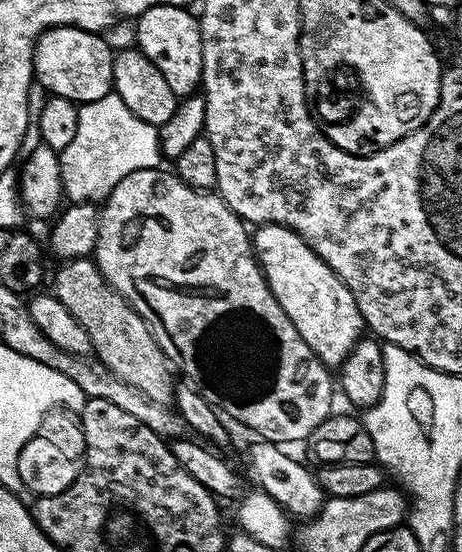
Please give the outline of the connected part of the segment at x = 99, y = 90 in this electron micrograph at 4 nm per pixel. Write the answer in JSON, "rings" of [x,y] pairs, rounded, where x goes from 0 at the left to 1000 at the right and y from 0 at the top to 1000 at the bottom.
{"rings":[[[110,49],[76,78],[74,141],[110,172],[160,179],[173,190],[227,176],[245,165],[245,91],[223,69],[165,49]]]}

